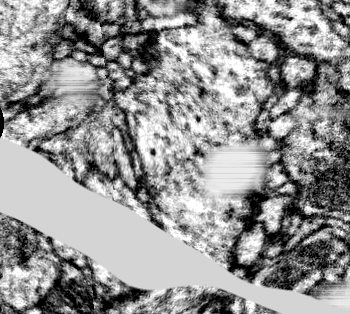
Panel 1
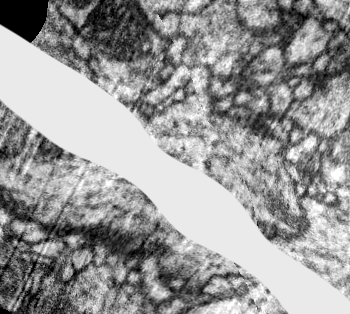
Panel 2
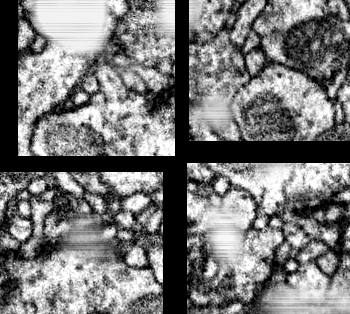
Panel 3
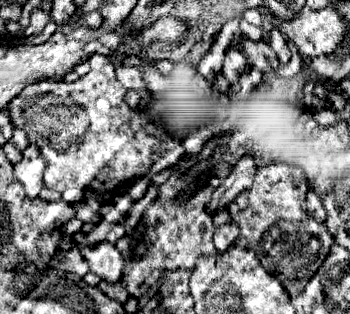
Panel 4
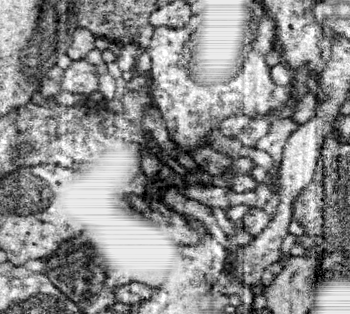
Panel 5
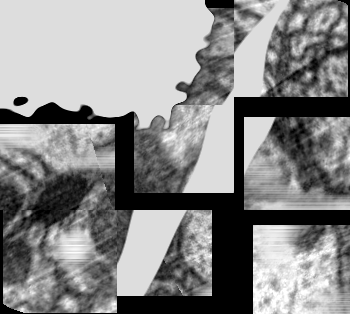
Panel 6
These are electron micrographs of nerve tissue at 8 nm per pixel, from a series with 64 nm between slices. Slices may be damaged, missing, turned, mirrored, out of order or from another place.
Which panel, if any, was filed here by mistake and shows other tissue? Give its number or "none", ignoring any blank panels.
6

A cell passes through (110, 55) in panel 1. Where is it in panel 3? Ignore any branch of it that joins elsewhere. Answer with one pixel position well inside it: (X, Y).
(297, 238)

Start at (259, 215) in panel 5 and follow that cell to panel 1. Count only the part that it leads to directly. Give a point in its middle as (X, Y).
(274, 177)

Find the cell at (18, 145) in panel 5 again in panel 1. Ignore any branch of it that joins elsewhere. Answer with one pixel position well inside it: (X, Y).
(97, 136)

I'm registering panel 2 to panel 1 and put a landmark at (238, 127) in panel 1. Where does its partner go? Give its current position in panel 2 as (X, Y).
(150, 237)

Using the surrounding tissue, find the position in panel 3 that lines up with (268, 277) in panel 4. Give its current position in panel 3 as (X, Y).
(305, 75)

